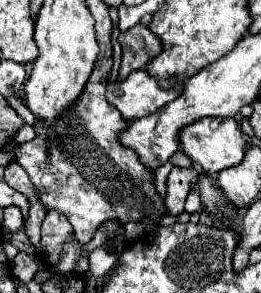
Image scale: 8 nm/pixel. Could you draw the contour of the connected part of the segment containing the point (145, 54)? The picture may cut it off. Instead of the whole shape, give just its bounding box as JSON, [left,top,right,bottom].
[117,24,163,80]

